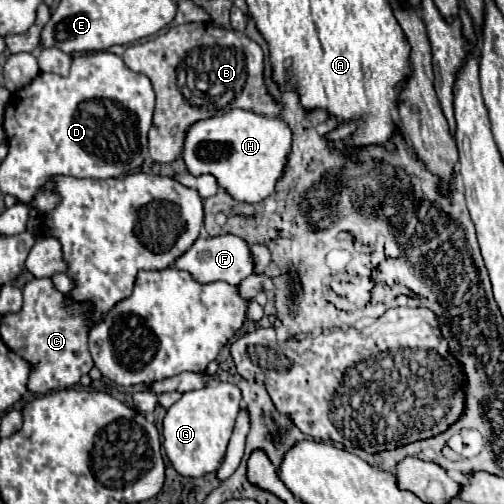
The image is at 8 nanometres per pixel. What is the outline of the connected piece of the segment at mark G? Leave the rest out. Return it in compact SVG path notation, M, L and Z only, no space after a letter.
M212 382L200 390L186 392L164 416L164 450L174 470L182 476L204 476L216 472L222 464L236 416L240 412L242 392L230 382Z

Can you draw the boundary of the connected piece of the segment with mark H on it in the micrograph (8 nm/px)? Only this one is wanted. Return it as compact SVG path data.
M230 110L222 116L198 120L188 128L182 160L190 174L212 174L218 186L234 200L256 204L274 192L274 186L286 168L290 142L290 128L280 118L258 116L248 110Z

